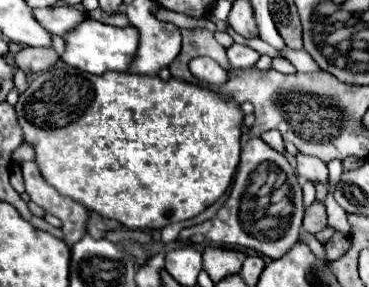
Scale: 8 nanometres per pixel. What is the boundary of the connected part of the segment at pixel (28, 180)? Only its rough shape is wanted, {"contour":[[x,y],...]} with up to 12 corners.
{"contour":[[34,161],[22,163],[26,193],[62,221],[66,245],[86,233],[88,209],[44,181]]}

